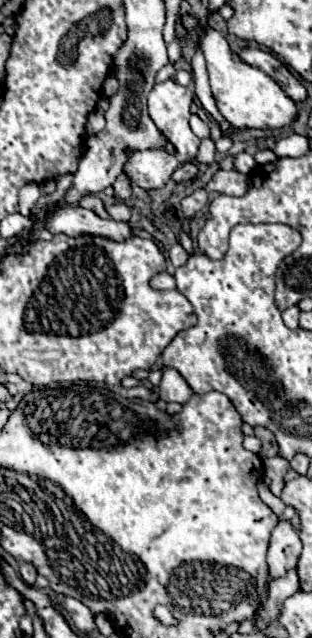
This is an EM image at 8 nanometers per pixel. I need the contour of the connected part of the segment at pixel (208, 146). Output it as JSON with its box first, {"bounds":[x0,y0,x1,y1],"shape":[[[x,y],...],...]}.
{"bounds":[194,137,216,163],"shape":[[[208,137],[208,139],[202,139],[200,149],[198,149],[194,161],[196,161],[196,163],[212,163],[212,161],[214,161],[214,153],[216,153],[214,141],[212,141],[210,137]]]}

